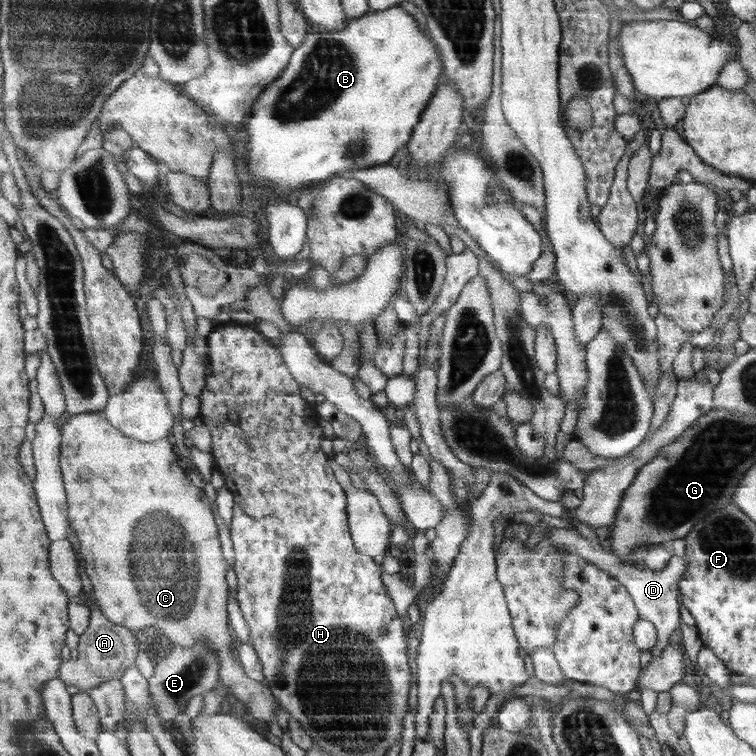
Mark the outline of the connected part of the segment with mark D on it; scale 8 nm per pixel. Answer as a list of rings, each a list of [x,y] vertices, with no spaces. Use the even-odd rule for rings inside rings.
[[[551,527],[547,529],[545,537],[552,540],[552,543],[556,544],[558,548],[564,548],[567,553],[581,556],[589,564],[596,565],[597,568],[607,572],[609,576],[615,578],[621,586],[625,587],[636,608],[638,618],[649,621],[655,627],[656,643],[651,653],[652,657],[657,657],[660,650],[665,648],[668,643],[667,640],[673,634],[673,630],[679,628],[679,604],[676,603],[675,598],[678,590],[677,583],[688,563],[687,557],[672,554],[662,570],[647,568],[639,570],[639,568],[633,567],[627,559],[621,559],[612,552],[607,553],[601,549],[599,544],[585,540],[574,528]]]

